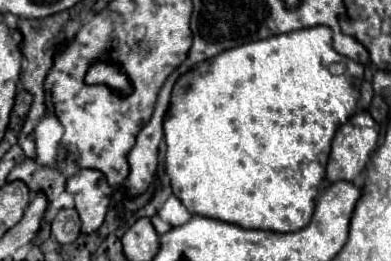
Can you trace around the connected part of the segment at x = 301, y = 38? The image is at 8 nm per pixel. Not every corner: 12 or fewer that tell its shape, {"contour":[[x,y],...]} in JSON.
{"contour":[[328,26],[194,66],[164,118],[190,214],[296,232],[362,64]]}

